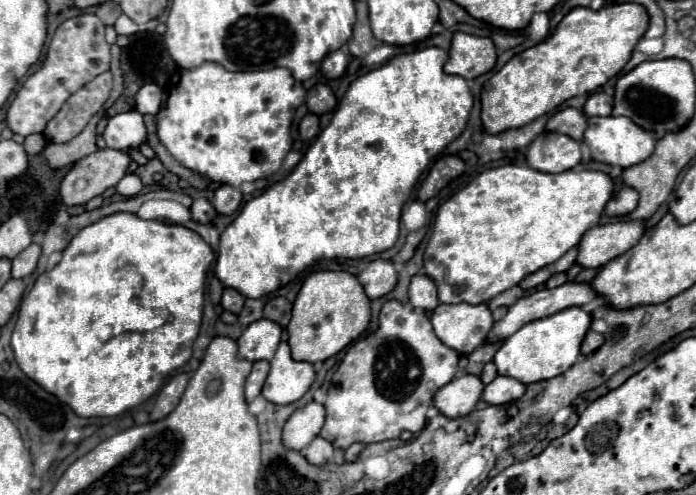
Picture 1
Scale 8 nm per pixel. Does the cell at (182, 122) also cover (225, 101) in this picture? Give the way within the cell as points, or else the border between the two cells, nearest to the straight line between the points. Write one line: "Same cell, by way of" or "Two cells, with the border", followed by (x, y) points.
Same cell, by way of (206, 117)

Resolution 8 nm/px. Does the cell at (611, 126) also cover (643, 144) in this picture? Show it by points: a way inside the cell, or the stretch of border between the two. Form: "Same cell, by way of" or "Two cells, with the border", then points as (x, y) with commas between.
Same cell, by way of (638, 152)

